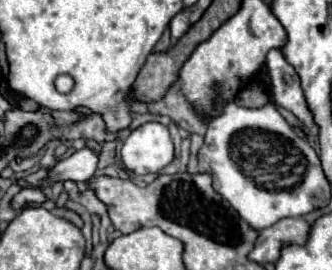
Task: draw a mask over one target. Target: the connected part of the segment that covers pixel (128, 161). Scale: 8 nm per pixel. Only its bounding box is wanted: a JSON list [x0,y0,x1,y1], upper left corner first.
[121,121,173,175]

